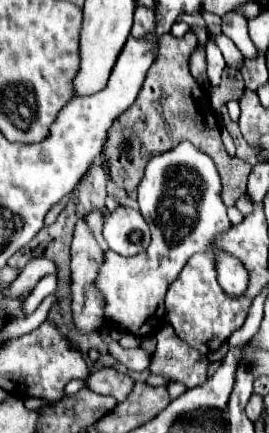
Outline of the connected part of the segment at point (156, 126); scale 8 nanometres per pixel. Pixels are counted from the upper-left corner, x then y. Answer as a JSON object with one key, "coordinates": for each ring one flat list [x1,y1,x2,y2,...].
{"coordinates":[[189,68,149,70,137,100,113,122,113,128,109,130,109,138,103,148,105,154,109,156,113,182,125,190,137,188,147,160,153,154,171,150,181,140,189,140,195,148,213,158,223,182,223,200,227,206,233,206,239,200,239,196,247,192,251,164,247,164,237,156,227,154,221,142,217,116,209,106,205,88,201,88,201,84,189,74]]}

